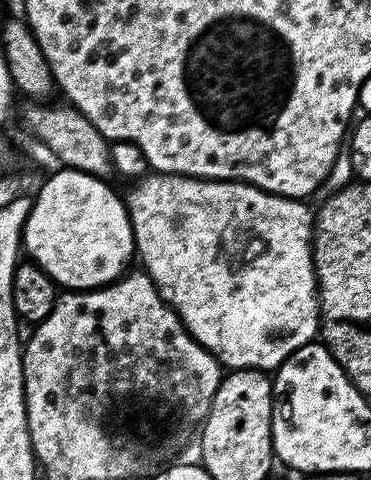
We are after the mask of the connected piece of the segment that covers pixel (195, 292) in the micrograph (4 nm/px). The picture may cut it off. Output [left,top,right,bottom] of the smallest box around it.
[126,173,322,373]

